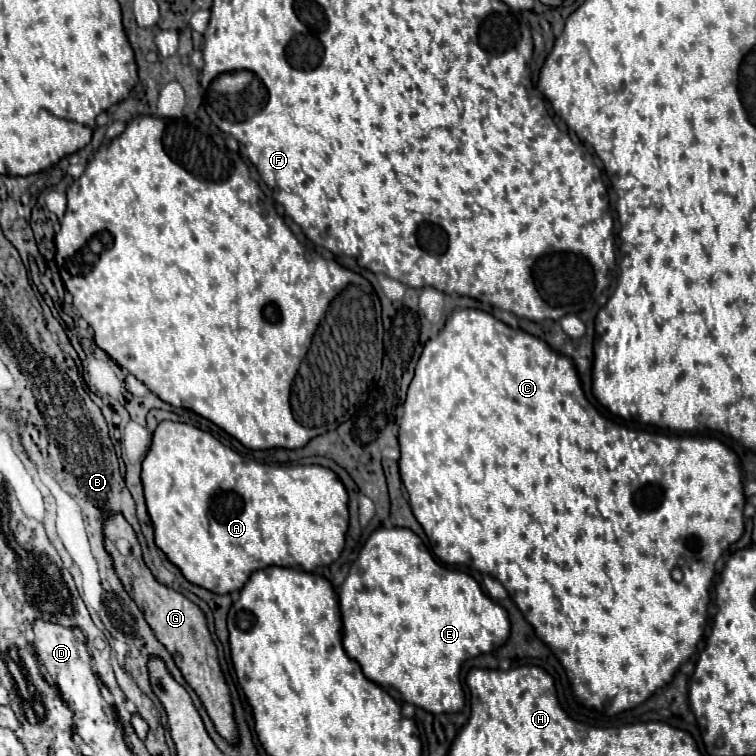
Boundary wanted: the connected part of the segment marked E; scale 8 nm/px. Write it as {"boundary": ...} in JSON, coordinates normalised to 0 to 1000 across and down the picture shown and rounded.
{"boundary":[[[503,697],[489,706],[447,780],[447,799],[455,860],[476,878],[481,894],[508,913],[524,915],[534,929],[571,944],[611,939],[614,915],[606,899],[611,876],[661,857],[675,839],[669,807],[638,786],[624,762],[577,743],[561,717],[540,698]]]}

